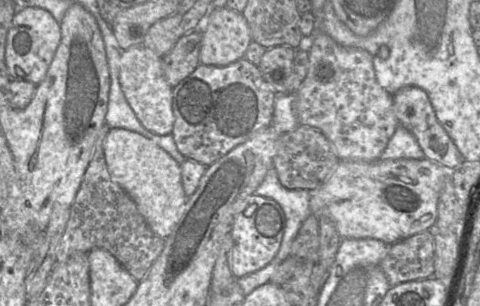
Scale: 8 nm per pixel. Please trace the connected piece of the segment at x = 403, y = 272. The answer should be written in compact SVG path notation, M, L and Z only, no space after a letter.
M431 231L415 234L389 245L381 268L390 286L434 275L434 237Z

